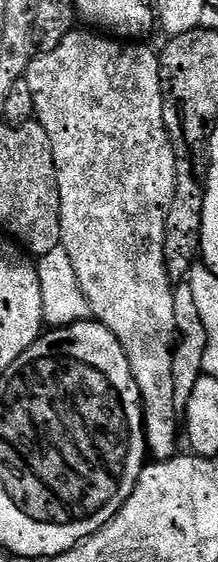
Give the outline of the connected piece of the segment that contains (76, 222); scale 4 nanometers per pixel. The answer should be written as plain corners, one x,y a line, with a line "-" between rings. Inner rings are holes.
96,31
80,32
68,33
66,39
62,39
62,43
54,47
54,51
33,56
26,74
26,80
30,83
30,92
34,95
35,120
39,121
40,126
50,135
50,147
54,151
54,167
58,175
58,191
60,192
60,218
62,219
60,243
66,255
70,255
70,263
74,263
78,283
90,303
92,317
105,325
114,335
114,339
122,343
122,351
126,351
126,359
130,363
130,371
134,375
134,383
138,387
140,402
144,408
144,444
147,452
155,460
170,461
177,456
176,444
179,441
181,444
182,441
182,409
177,405
174,395
174,346
177,339
174,299
176,294
174,283
166,275
166,259
164,258
164,228
166,227
166,211
174,195
176,156
172,150
168,132
164,129
164,116
162,115
164,96
160,78
160,58
155,48
152,50
148,45
138,45
142,43
129,43
124,39
111,41
108,38
111,36
101,35

